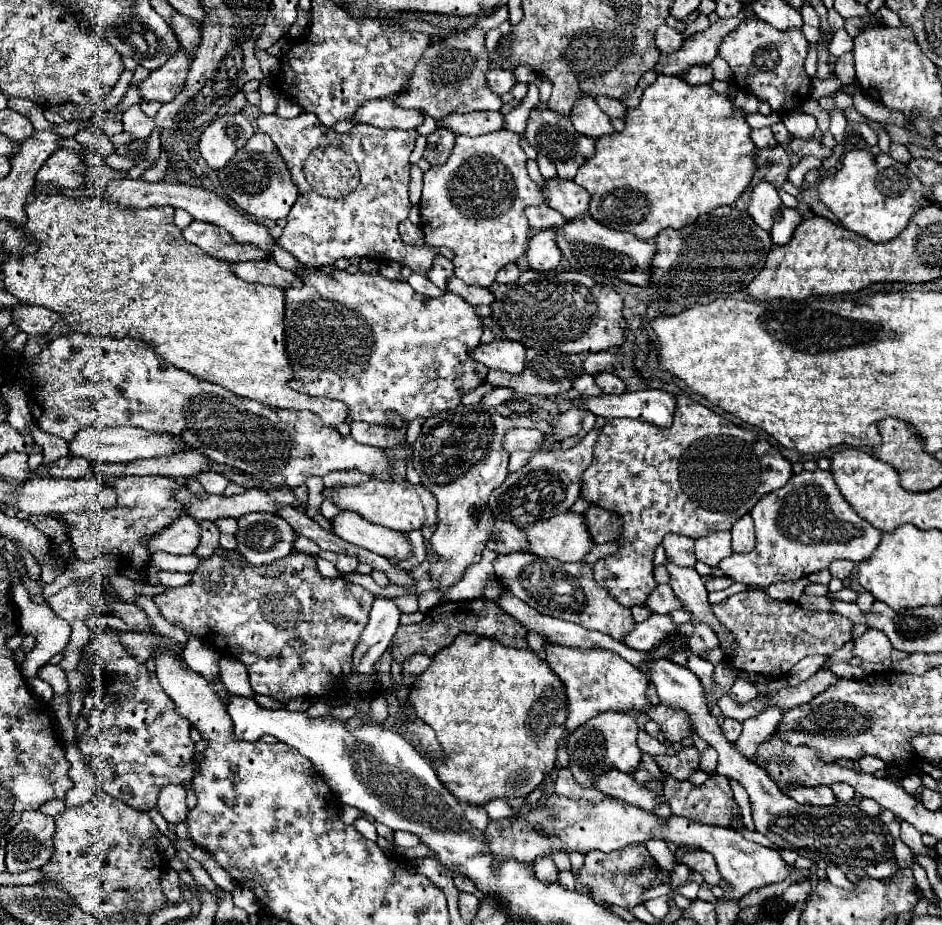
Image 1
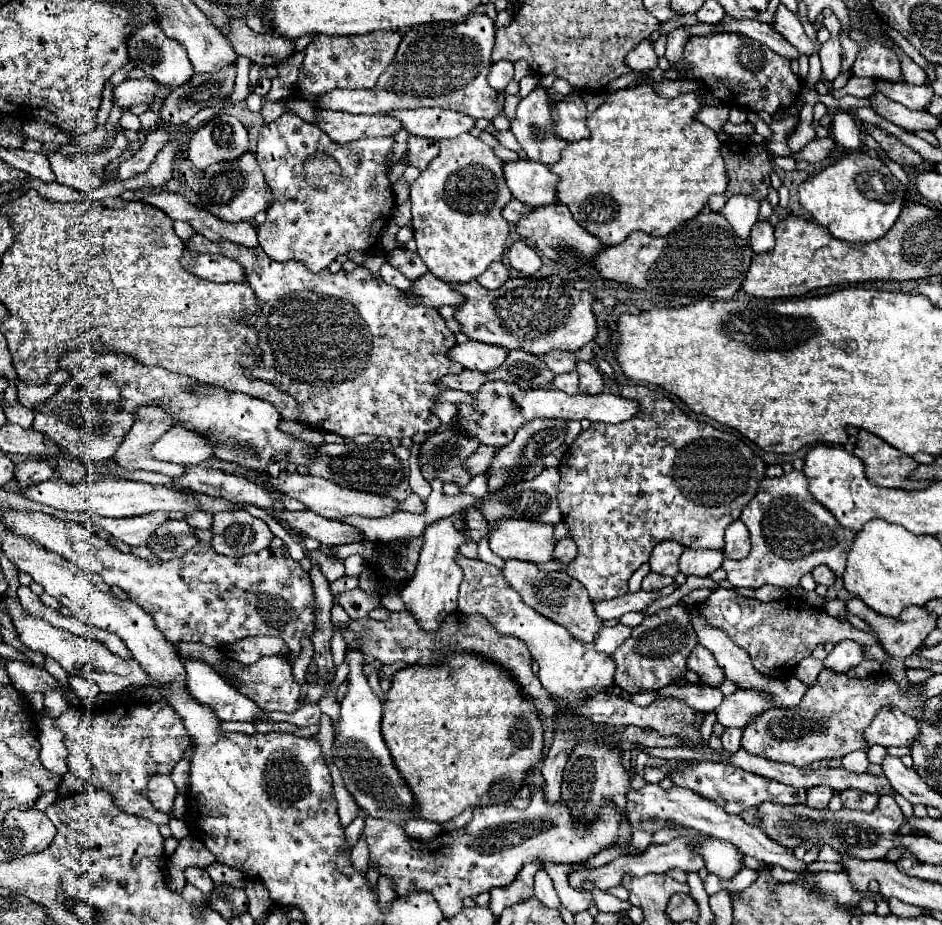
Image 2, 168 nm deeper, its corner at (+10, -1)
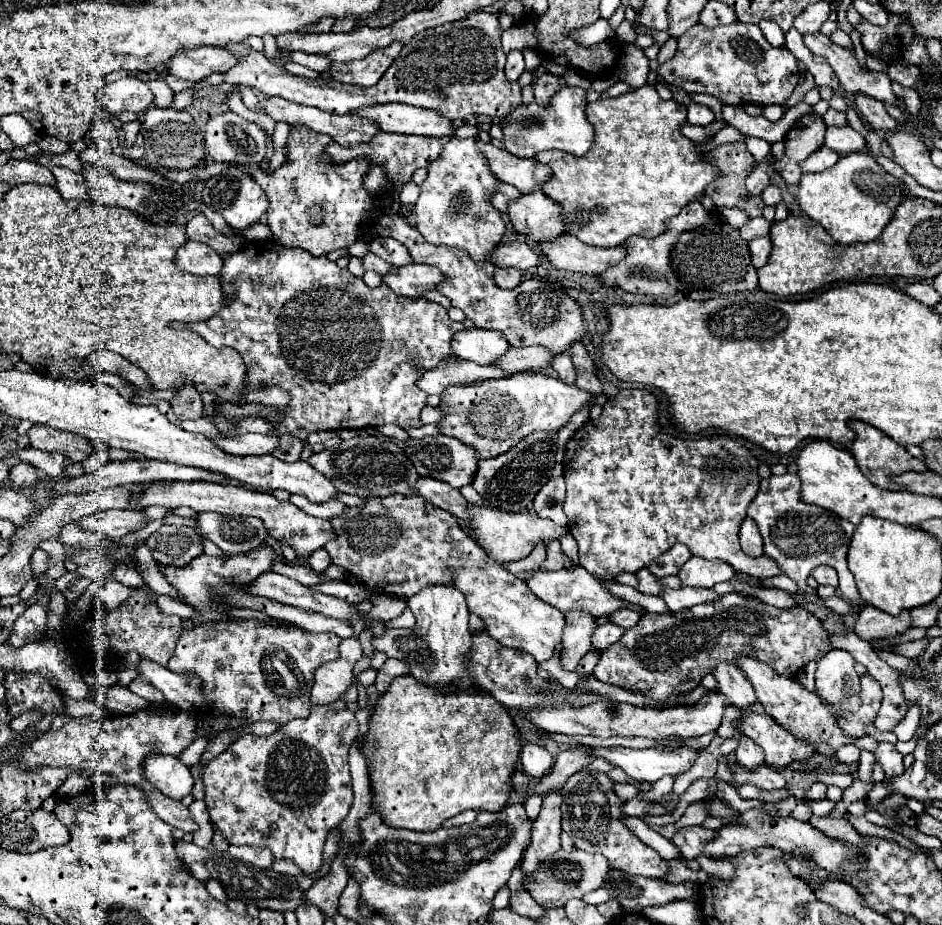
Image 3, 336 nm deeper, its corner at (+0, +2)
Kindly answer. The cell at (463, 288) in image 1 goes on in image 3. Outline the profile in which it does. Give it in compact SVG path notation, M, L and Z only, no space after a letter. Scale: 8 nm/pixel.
M410 263L404 267L392 267L390 273L382 275L382 281L396 293L404 297L422 297L424 291L436 289L438 281L442 281L442 273L432 265Z

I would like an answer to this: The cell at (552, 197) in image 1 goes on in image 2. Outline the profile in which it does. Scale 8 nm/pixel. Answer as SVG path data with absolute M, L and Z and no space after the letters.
M508 162L504 164L504 176L508 180L508 188L512 190L514 198L524 202L530 208L558 204L556 186L560 178L552 174L540 162Z

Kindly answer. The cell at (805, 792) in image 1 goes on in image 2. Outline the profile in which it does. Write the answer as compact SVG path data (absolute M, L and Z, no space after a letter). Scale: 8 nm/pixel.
M690 762L688 766L678 766L672 776L676 786L682 788L690 788L698 794L702 794L704 798L716 802L718 806L722 806L728 814L740 814L742 810L754 808L764 800L770 802L778 802L778 804L806 804L806 790L802 788L792 788L788 784L780 784L776 780L768 780L764 776L756 776L752 772L744 772L740 768L732 768L730 764L724 762Z

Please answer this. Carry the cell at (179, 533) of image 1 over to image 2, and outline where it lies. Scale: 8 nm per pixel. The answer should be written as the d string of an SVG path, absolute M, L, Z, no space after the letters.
M52 508L52 516L62 518L62 520L76 520L76 522L86 522L86 524L94 524L102 530L106 530L110 536L126 542L128 546L136 548L136 546L146 546L150 536L156 532L156 528L164 522L168 522L168 514L166 512L150 512L144 516L134 516L134 518L120 518L120 520L112 520L112 518L104 518L104 516L92 516L92 514L76 514L76 512L56 512Z

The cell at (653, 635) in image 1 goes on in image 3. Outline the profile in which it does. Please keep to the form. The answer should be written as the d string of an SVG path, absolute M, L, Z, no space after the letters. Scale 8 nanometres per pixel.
M604 623L604 625L600 625L600 627L594 629L592 647L604 651L604 649L608 649L612 643L616 643L616 641L622 637L622 633L624 633L622 627L618 627L618 625L614 625L614 623Z

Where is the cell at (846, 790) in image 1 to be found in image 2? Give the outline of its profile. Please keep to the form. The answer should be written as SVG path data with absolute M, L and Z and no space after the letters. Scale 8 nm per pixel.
M814 786L808 790L808 806L812 808L828 808L828 802L832 800L834 790L828 786Z

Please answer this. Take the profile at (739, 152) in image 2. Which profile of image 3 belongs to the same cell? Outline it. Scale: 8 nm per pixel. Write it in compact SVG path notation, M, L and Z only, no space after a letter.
M738 141L738 143L726 143L726 145L718 145L716 149L712 149L710 153L704 155L708 161L712 161L718 169L720 169L720 177L716 181L712 181L704 195L708 195L716 207L738 207L742 211L746 211L750 217L760 217L762 215L762 209L764 209L764 203L760 197L754 197L746 191L744 187L744 179L748 177L748 173L752 171L752 165L754 165L754 157L750 155L750 151L746 149L744 141Z

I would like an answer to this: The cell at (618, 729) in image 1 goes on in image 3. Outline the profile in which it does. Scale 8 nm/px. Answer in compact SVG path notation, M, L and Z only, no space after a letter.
M578 771L560 789L562 793L562 829L574 839L574 845L582 851L602 853L610 867L626 871L630 875L658 877L668 871L668 863L654 853L648 845L642 845L626 827L622 827L622 799L612 789L612 779L606 773Z

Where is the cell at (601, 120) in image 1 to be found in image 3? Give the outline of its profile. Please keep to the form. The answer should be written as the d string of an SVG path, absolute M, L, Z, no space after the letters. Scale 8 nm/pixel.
M562 87L558 93L554 93L548 101L548 105L536 105L536 101L528 105L518 105L514 111L510 111L508 117L500 121L502 133L504 133L504 149L516 157L536 157L540 151L558 149L572 155L584 155L594 139L594 129L588 125L584 109L586 109L586 91L580 87Z

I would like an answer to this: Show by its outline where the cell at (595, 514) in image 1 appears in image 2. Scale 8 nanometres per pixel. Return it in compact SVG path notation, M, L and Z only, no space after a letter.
M564 536L562 540L558 540L556 544L556 552L554 552L554 560L562 560L564 564L570 564L578 554L578 546L574 542L574 538Z

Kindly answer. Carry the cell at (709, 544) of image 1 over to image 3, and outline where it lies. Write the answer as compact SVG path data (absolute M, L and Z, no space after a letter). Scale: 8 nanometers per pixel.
M690 557L680 573L678 579L682 583L682 587L702 587L702 589L710 589L720 581L730 581L734 577L734 569L724 563L724 561L708 561L702 557Z

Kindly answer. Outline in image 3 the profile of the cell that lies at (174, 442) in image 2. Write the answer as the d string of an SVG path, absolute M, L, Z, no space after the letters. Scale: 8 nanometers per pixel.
M262 433L228 435L224 439L212 437L212 441L220 449L226 449L226 453L230 455L270 455L280 445L280 439L276 435L262 435Z

